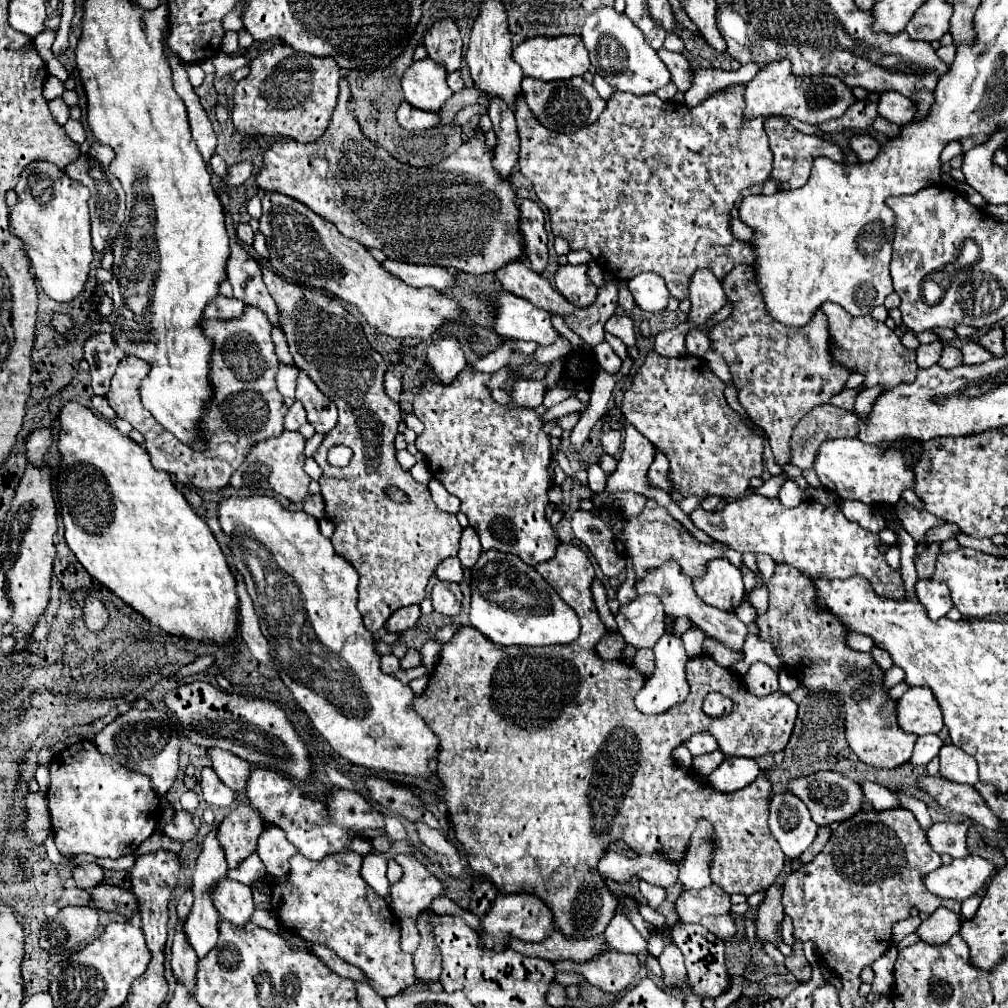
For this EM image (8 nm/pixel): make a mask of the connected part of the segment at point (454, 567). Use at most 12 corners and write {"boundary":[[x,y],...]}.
{"boundary":[[447,557],[437,565],[437,579],[459,583],[463,577],[459,559]]}

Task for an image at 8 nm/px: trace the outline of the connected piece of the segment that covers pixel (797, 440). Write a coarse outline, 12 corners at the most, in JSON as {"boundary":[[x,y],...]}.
{"boundary":[[819,405],[793,431],[791,465],[813,469],[819,445],[857,437],[857,415]]}

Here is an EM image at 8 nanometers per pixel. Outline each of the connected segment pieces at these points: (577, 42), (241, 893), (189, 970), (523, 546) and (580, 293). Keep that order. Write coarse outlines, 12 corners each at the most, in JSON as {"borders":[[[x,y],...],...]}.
{"borders":[[[579,35],[533,37],[513,49],[523,73],[571,79],[591,67]],[[227,877],[217,881],[219,915],[245,925],[255,911],[251,887]],[[183,919],[177,921],[171,969],[177,981],[195,991],[197,957]],[[489,373],[427,379],[415,447],[483,549],[535,567],[559,539],[549,435]],[[587,265],[555,273],[557,291],[575,307],[595,301]]]}

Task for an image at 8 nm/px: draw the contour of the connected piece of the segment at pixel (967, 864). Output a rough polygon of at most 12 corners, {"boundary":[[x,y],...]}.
{"boundary":[[967,855],[929,873],[925,887],[965,901],[997,867]]}

